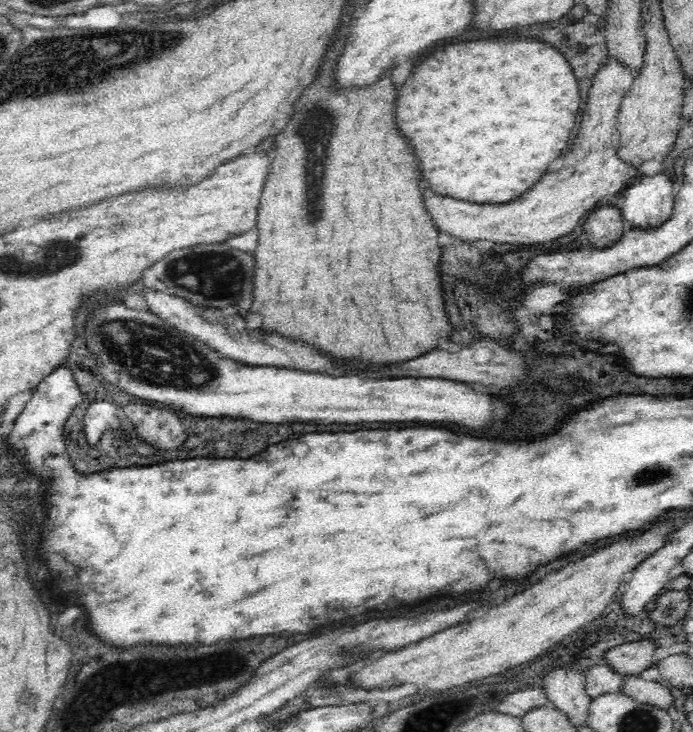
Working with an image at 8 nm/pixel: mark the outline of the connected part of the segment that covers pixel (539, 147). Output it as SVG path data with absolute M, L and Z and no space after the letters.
M478 40L478 42L464 42L464 44L450 44L446 48L436 50L430 58L426 58L420 66L414 68L412 76L408 78L406 86L400 90L398 100L396 100L396 108L394 108L394 122L396 128L400 132L400 136L408 142L416 162L418 162L418 170L420 176L428 182L428 186L442 194L442 196L453 197L458 200L476 204L504 204L520 197L526 190L534 187L534 184L546 174L550 162L554 158L558 158L562 154L562 150L566 148L572 128L574 128L574 120L576 114L580 110L580 96L578 96L580 88L576 84L576 78L572 74L572 68L568 66L568 62L562 58L560 52L556 52L552 46L542 44L542 42L520 42L520 40L512 40L512 42L496 42L496 40Z

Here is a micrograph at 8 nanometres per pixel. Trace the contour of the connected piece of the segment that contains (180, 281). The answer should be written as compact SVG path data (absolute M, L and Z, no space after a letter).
M218 242L178 248L154 261L149 268L175 296L199 307L218 308L230 313L230 309L240 304L243 298L253 298L256 263L255 253L238 250L229 242Z

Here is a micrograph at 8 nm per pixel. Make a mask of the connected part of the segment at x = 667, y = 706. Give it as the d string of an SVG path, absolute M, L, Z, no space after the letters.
M640 675L625 676L624 694L642 704L665 712L674 708L674 695L672 695L671 688L663 686L661 683L647 682Z

